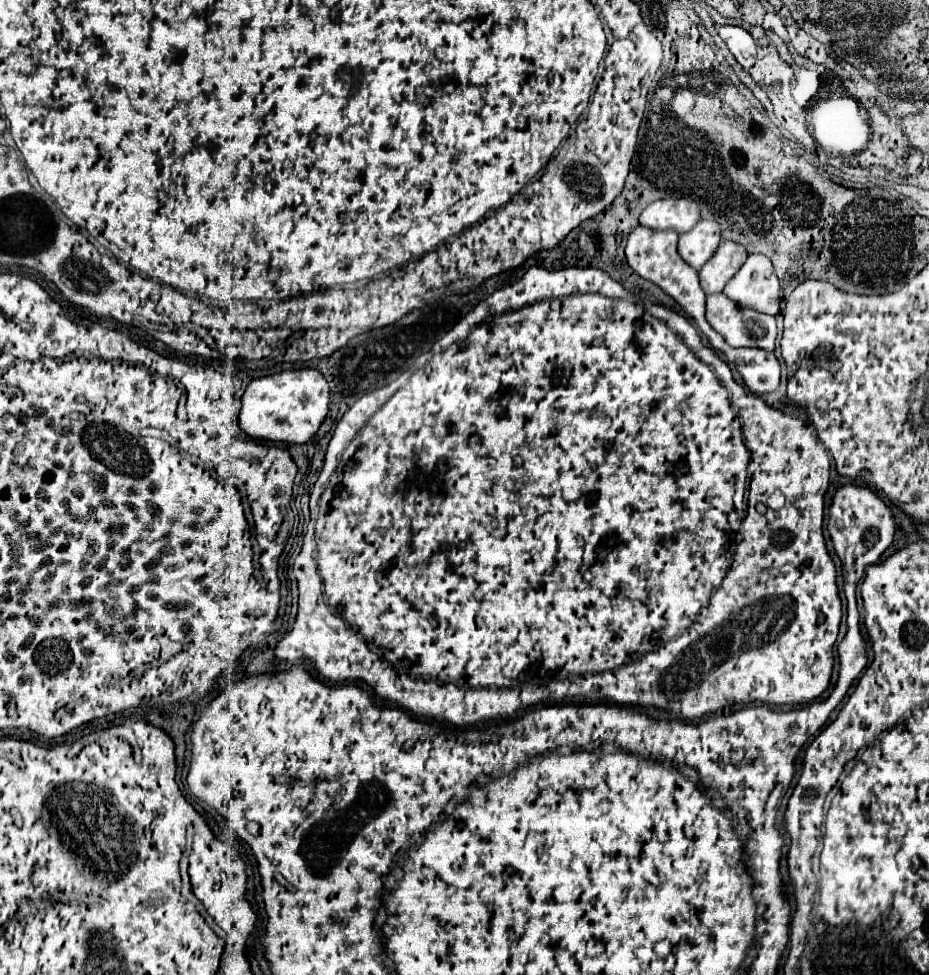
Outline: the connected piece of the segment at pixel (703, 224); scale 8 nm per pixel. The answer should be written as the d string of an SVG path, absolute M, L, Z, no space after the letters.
M700 220L690 232L680 234L678 252L684 258L684 262L700 270L712 258L712 254L716 254L720 242L720 224L714 220Z

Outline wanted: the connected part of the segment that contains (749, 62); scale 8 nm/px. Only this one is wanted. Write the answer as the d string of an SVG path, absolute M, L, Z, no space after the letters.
M720 26L720 38L726 42L738 64L748 70L756 62L756 42L742 26Z

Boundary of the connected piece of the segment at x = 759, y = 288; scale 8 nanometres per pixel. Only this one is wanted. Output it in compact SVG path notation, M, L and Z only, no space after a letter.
M750 254L744 266L726 284L724 294L744 308L776 316L780 312L780 284L770 258Z

